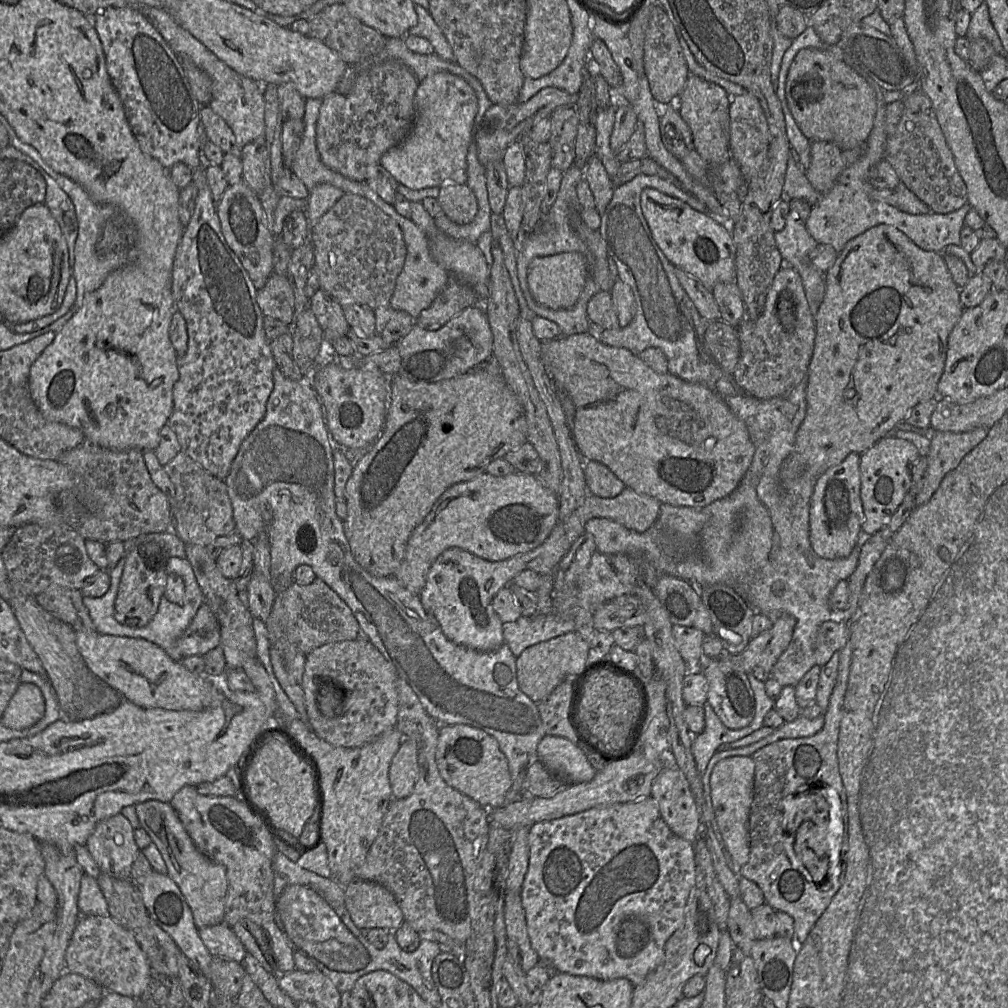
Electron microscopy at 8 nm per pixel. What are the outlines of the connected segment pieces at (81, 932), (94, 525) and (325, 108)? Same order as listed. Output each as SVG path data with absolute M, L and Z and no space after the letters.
M109 915L82 916L78 919L66 949L65 969L92 980L105 991L135 999L151 989L153 979L148 958L134 935Z
M84 439L78 446L63 452L57 459L58 462L64 464L72 472L74 476L74 486L71 489L62 491L56 500L58 511L60 513L61 523L65 523L77 531L85 540L98 541L104 545L110 542L126 542L128 540L133 540L138 536L150 533L164 533L172 528L172 508L171 502L167 496L153 483L149 472L146 468L143 453L139 449L129 449L129 450L114 450L99 446L89 439Z
M390 59L361 71L347 94L334 91L325 96L316 127L317 150L324 165L351 180L365 182L368 168L379 164L382 155L410 132L416 116L414 99L419 84L405 64Z

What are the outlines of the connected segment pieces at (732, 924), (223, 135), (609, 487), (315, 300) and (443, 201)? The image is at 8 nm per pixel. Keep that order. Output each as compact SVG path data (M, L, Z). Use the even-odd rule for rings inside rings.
M741 897L731 898L726 928L728 929L734 944L743 951L750 953L757 937L751 910L747 907Z
M202 106L200 121L207 140L218 146L223 152L241 156L235 136L227 123L208 106Z
M586 461L584 471L589 495L613 498L625 488L624 483L607 466L600 462Z
M319 289L309 299L309 308L316 316L328 341L346 336L351 328L345 318L341 304L327 291Z
M466 184L442 185L437 201L443 213L457 224L468 224L477 214L478 206L475 195Z

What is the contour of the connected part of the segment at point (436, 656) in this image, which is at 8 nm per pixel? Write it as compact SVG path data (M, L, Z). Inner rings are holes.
M276 367L273 370L273 380L274 387L267 400L265 416L241 443L238 453L231 464L230 471L227 477L224 479L233 509L235 531L239 533L243 540L254 541L263 529L266 528L268 530L269 542L271 546L270 581L274 591L276 592L285 590L294 582L294 571L299 565L306 564L311 566L316 574L316 577L322 579L328 586L330 586L349 606L362 631L365 633L366 639L374 644L375 647L384 655L384 657L395 666L398 676L403 678L409 684L431 717L433 717L440 725L466 724L482 729L497 740L501 751L508 760L509 771L512 779L512 787L506 796L505 804L521 800L525 796L530 796L526 795L525 791L525 774L529 765L538 759L537 747L539 742L545 737L546 732L537 708L537 704L519 688L516 672L516 657L505 643L492 651L479 651L452 642L445 636L437 621L424 608L420 595L409 590L396 577L380 577L372 575L355 560L344 533L343 520L336 513L333 452L334 448L339 448L339 446L336 445L331 439L325 421L322 403L312 384L306 378L302 378L300 381L290 380L285 377Z

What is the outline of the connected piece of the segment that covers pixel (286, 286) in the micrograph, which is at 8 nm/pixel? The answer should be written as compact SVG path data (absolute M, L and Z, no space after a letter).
M273 273L265 286L257 291L256 299L264 316L293 325L295 297L287 275Z

